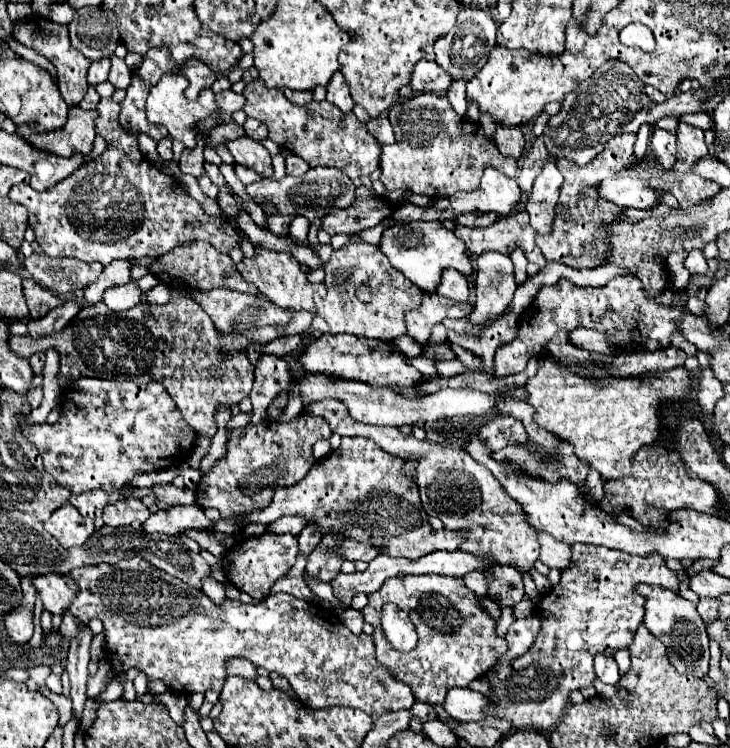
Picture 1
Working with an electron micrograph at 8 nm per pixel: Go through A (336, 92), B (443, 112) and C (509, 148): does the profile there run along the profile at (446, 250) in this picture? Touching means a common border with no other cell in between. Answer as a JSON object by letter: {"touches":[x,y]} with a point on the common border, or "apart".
{"A":"apart","B":"apart","C":"apart"}

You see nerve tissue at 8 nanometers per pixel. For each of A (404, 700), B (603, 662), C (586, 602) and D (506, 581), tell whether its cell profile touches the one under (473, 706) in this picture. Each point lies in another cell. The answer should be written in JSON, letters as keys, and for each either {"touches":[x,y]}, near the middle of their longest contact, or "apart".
{"A":"apart","B":"apart","C":{"touches":[492,705]},"D":"apart"}

